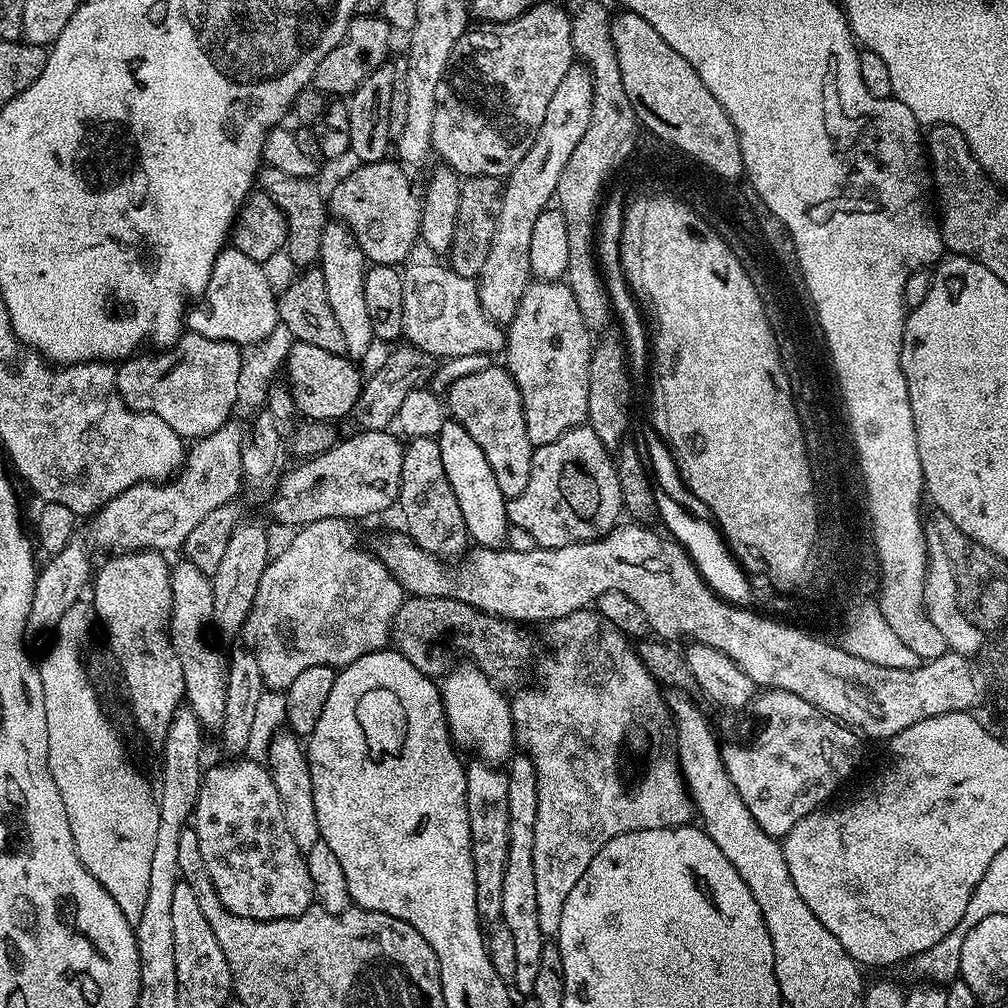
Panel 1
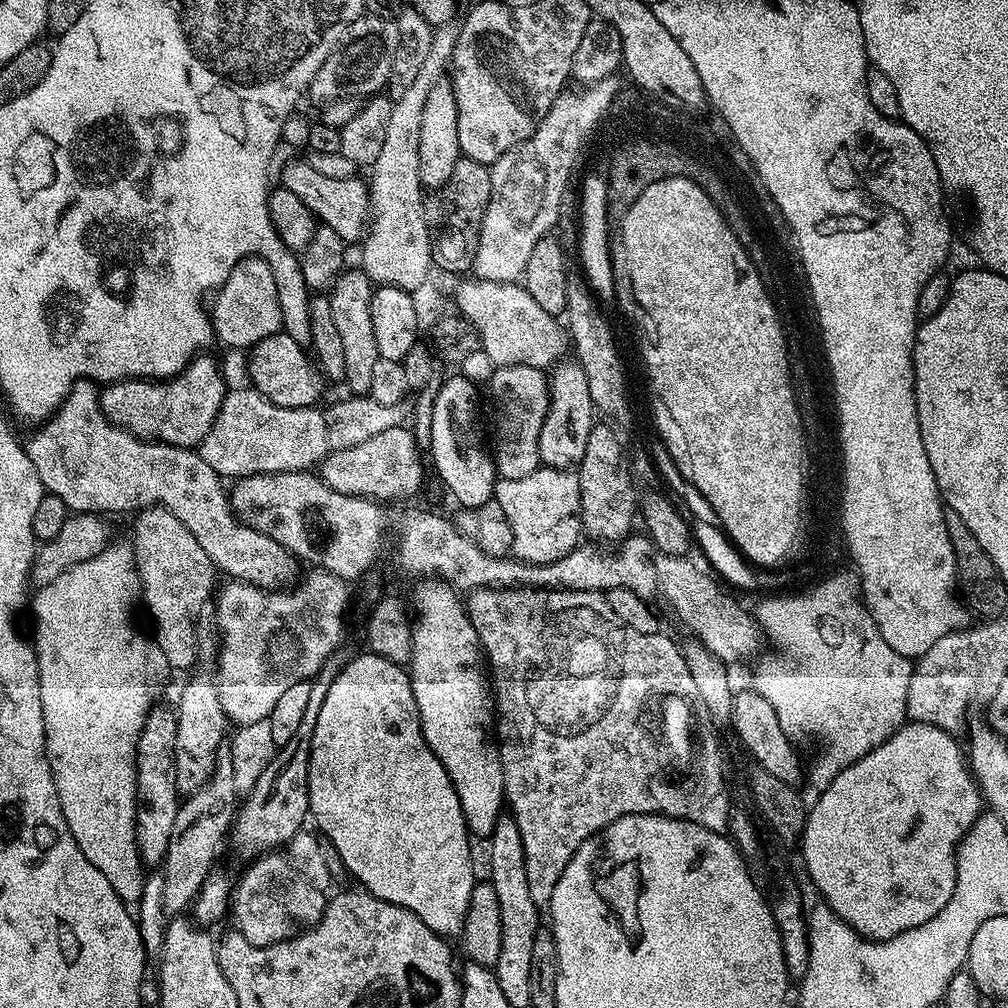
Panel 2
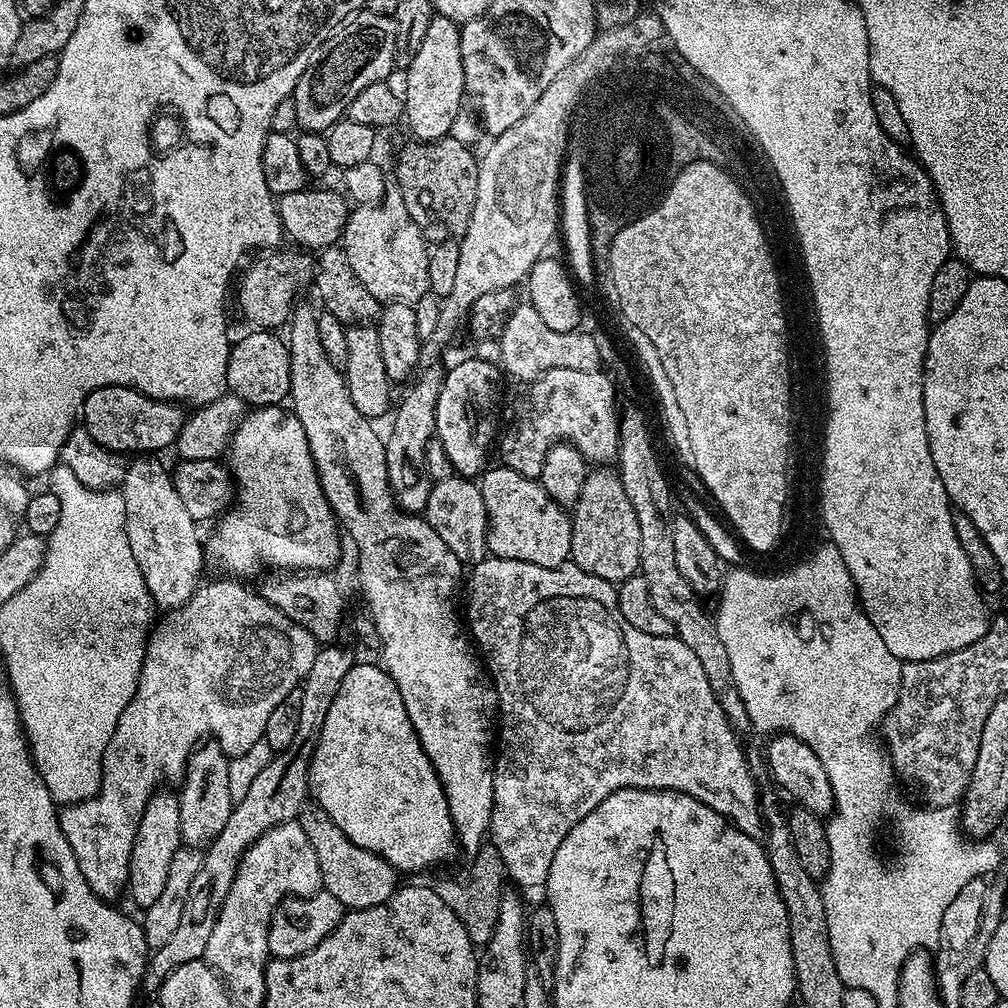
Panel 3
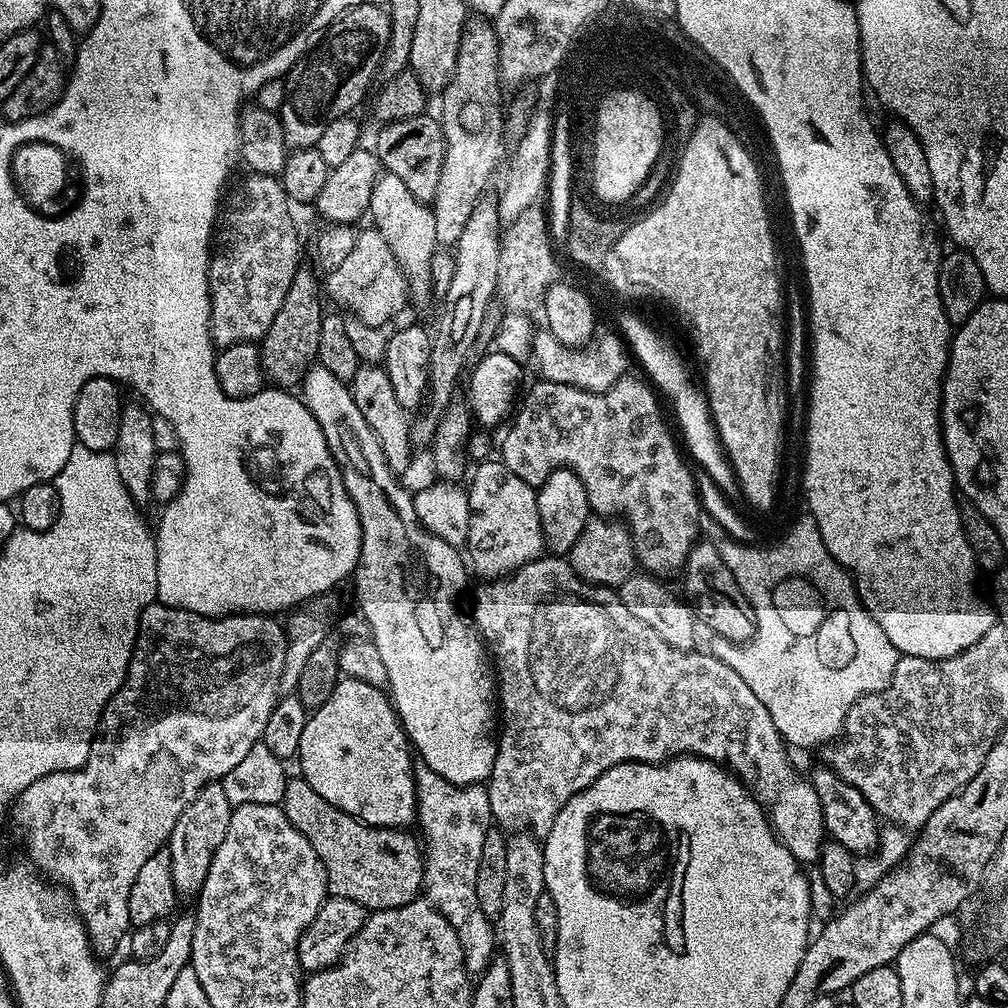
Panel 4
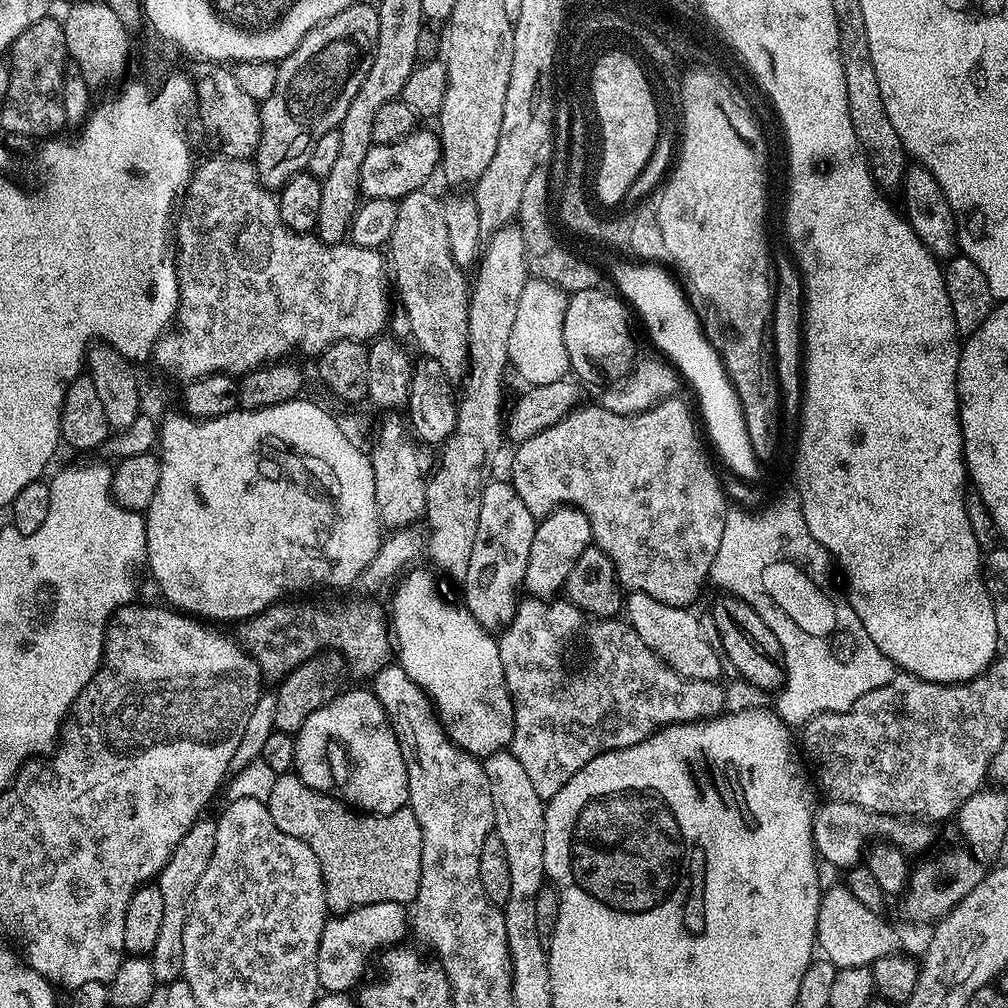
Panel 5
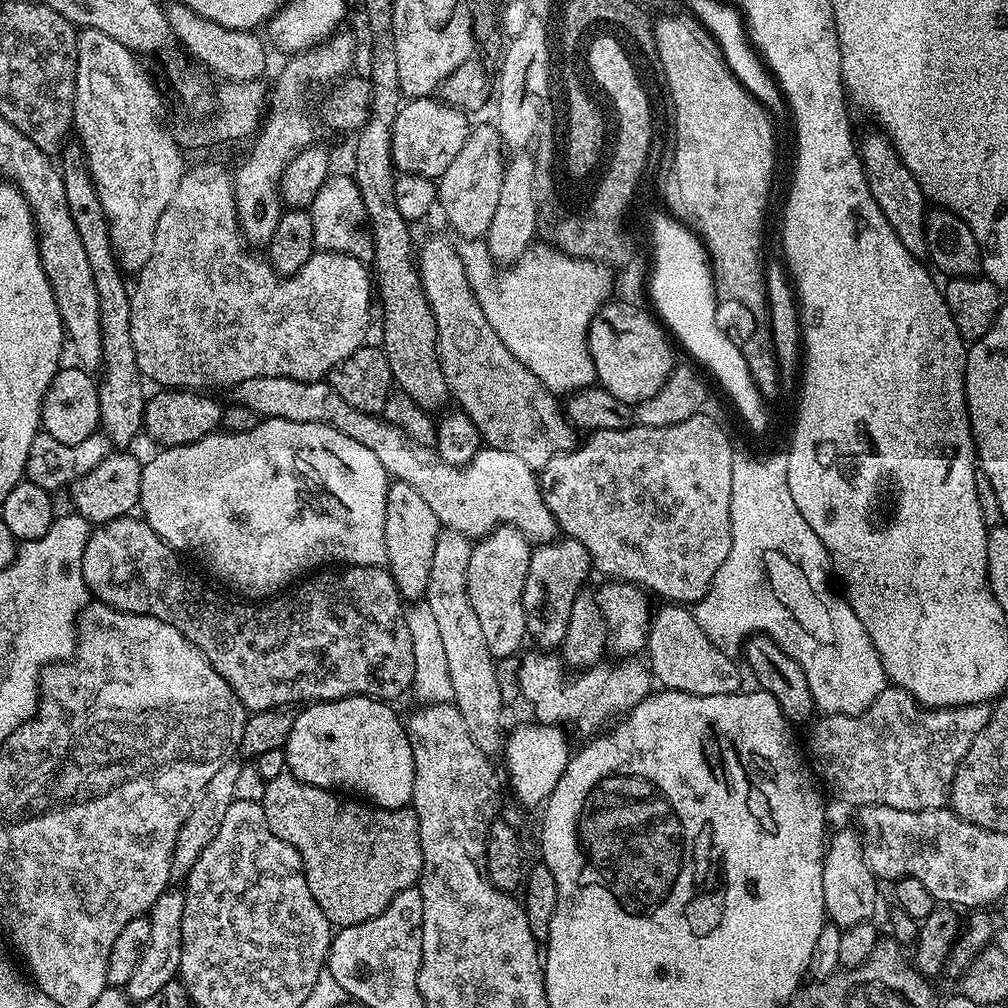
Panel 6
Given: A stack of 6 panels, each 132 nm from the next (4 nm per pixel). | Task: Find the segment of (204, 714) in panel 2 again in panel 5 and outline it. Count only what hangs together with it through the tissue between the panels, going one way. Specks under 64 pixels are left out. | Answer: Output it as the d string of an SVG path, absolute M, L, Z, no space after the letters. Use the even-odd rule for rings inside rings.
M201 818L174 846L166 866L160 871L158 883L162 890L162 927L158 930L158 939L154 942L154 950L150 953L152 973L161 985L167 986L184 975L184 959L182 958L182 933L186 930L188 907L192 904L192 895L206 874L206 866L210 866L210 858L214 854L216 841L216 820Z

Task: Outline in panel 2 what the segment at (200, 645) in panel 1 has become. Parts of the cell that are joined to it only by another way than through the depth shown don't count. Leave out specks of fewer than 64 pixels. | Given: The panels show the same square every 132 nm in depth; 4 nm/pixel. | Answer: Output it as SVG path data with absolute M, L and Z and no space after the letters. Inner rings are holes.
M153 506L139 509L135 513L136 521L132 524L132 554L136 558L136 572L140 576L140 591L142 601L148 607L148 616L152 619L150 635L155 640L158 650L166 658L169 669L188 668L195 660L198 660L196 647L196 623L199 620L200 611L210 603L212 592L212 575L214 569L210 558L206 558L206 550L198 546L198 541L174 514L170 514L166 508Z

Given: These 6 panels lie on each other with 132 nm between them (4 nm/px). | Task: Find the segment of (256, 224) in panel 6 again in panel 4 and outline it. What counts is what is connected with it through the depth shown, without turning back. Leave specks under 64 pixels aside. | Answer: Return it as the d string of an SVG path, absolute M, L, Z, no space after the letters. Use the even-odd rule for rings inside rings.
M362 2L357 8L351 8L342 20L344 29L325 35L292 67L284 80L284 101L278 115L289 149L316 147L326 126L330 126L334 118L355 113L364 95L365 100L369 95L372 79L377 79L384 51L390 42L387 11L381 5L379 8L376 4Z

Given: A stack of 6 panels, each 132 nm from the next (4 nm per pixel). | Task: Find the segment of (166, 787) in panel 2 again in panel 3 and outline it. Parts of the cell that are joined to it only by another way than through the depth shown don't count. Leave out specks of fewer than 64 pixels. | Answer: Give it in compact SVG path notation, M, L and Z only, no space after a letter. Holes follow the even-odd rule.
M157 790L152 793L150 802L146 802L146 810L142 814L142 822L138 826L138 834L134 838L134 850L130 850L130 870L128 871L127 895L132 895L132 900L140 910L154 906L156 899L166 887L166 877L170 874L170 862L174 854L182 847L180 838L180 801L165 790Z

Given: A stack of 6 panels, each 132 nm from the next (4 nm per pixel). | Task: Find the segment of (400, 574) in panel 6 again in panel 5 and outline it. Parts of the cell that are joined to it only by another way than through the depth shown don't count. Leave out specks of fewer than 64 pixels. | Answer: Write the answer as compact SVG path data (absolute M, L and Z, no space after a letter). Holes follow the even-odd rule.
M388 414L385 416L388 417L380 424L380 437L377 438L372 452L370 448L370 459L374 470L374 498L380 511L380 519L389 529L395 530L415 525L417 523L416 519L421 519L424 516L428 485L425 480L426 472L420 469L420 456L416 453L417 445L410 435L409 425L401 417L401 421L396 417L399 415Z

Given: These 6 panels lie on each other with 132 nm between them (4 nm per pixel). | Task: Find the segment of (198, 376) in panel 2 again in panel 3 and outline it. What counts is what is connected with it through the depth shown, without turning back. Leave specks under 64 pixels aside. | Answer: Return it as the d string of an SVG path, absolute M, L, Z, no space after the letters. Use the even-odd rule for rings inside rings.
M126 384L102 386L84 399L82 427L108 452L160 454L163 448L171 449L175 445L186 419L183 410L179 403L151 400Z

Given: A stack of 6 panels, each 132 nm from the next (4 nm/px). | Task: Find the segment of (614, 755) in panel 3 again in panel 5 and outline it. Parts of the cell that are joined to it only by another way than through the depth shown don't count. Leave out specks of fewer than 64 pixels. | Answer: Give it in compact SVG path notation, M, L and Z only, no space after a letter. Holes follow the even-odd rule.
M567 598L521 599L512 621L499 633L498 643L502 670L514 706L510 750L545 802L558 794L586 762L610 750L634 746L667 724L710 720L726 708L723 683L679 676L638 638L631 624L620 618L599 619L588 615ZM829 799L828 804L821 803L812 817L812 841L816 843L816 850L821 861L833 864L836 868L847 870L855 868L861 863L864 840L871 841L879 838L889 844L903 848L905 853L920 852L928 844L928 832L923 828L923 823L912 818L898 816L885 816L883 812L871 812L850 802Z

